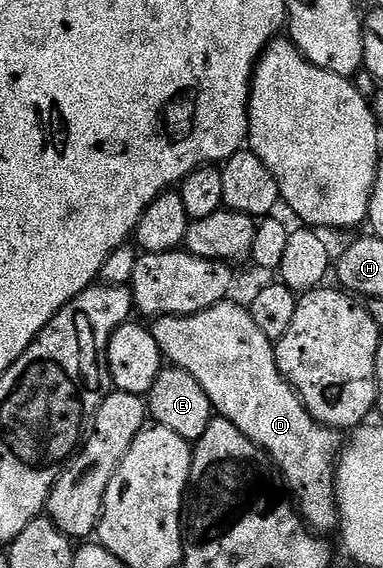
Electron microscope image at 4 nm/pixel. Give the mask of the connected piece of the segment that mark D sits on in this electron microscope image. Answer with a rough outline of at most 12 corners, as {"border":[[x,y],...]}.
{"border":[[244,305],[150,325],[168,365],[270,456],[316,534],[344,437]]}

